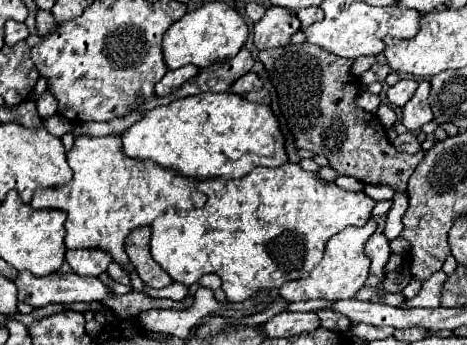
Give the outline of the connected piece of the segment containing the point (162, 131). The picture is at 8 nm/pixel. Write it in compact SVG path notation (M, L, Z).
M199 93L195 97L183 97L169 105L159 105L147 115L125 129L121 133L121 145L125 145L125 155L131 159L143 159L143 161L155 161L157 165L165 169L173 169L181 173L183 177L191 177L197 181L213 179L213 177L243 177L251 169L263 165L263 167L277 167L287 161L285 149L283 149L283 135L279 131L279 123L271 109L267 105L251 103L235 93Z

